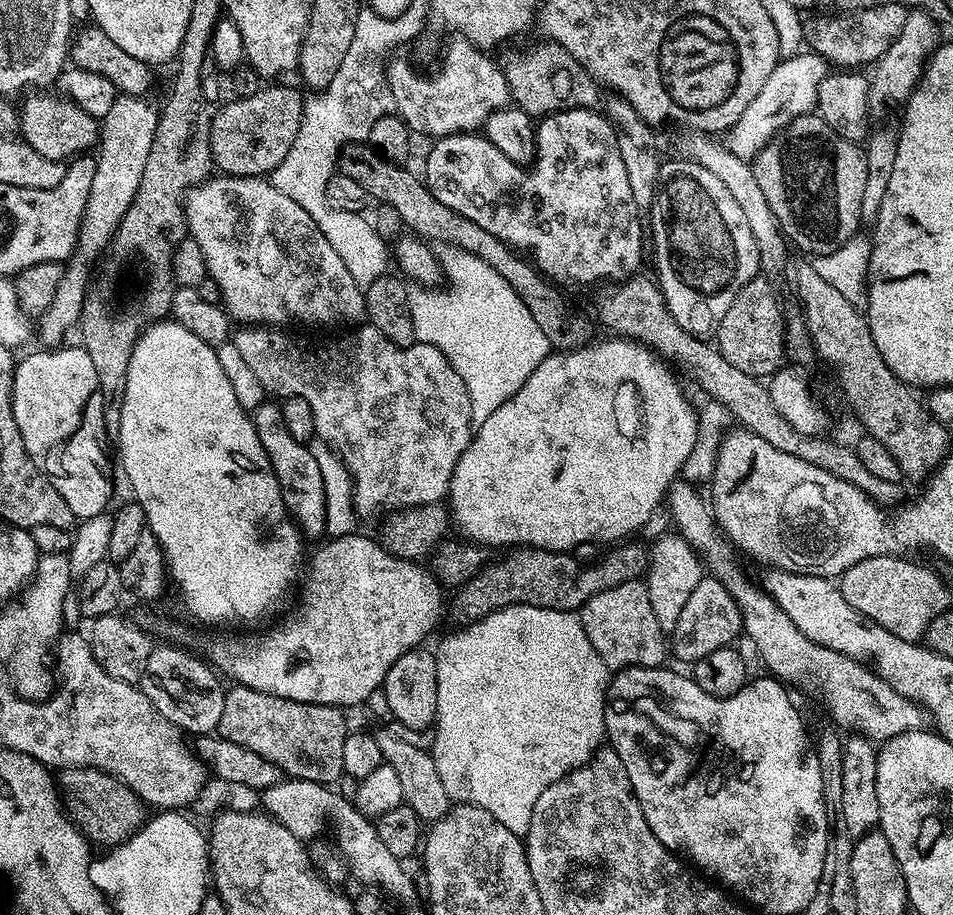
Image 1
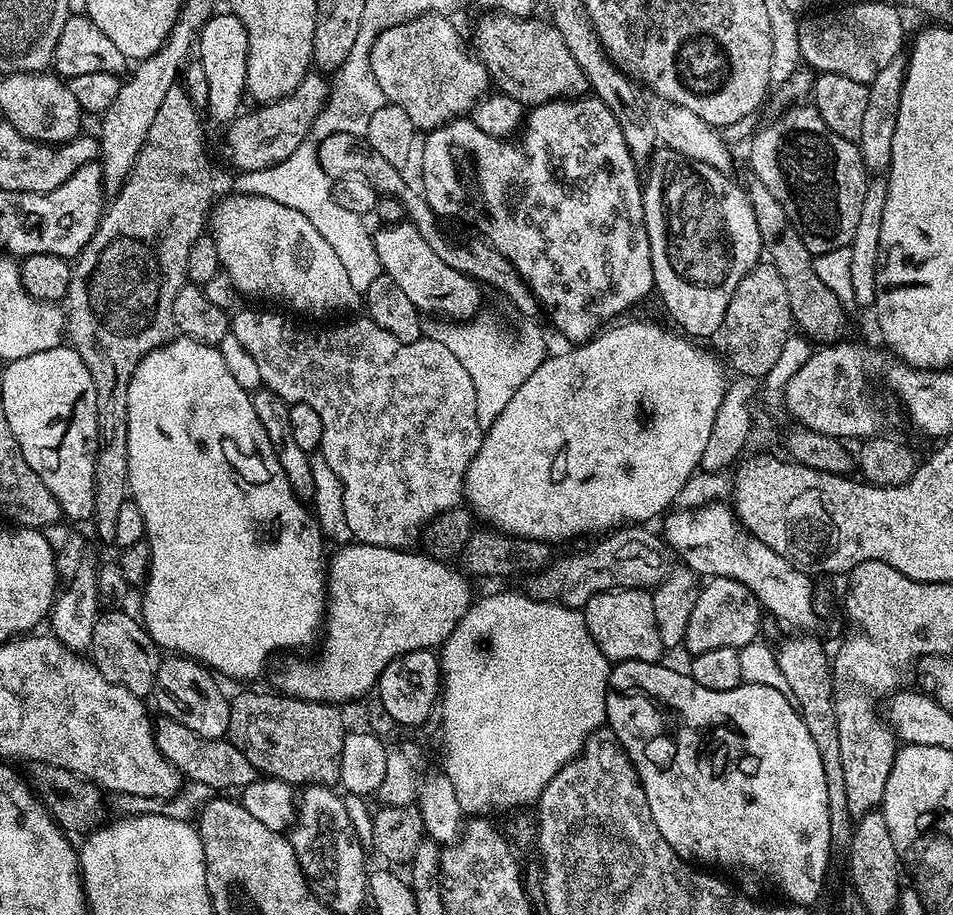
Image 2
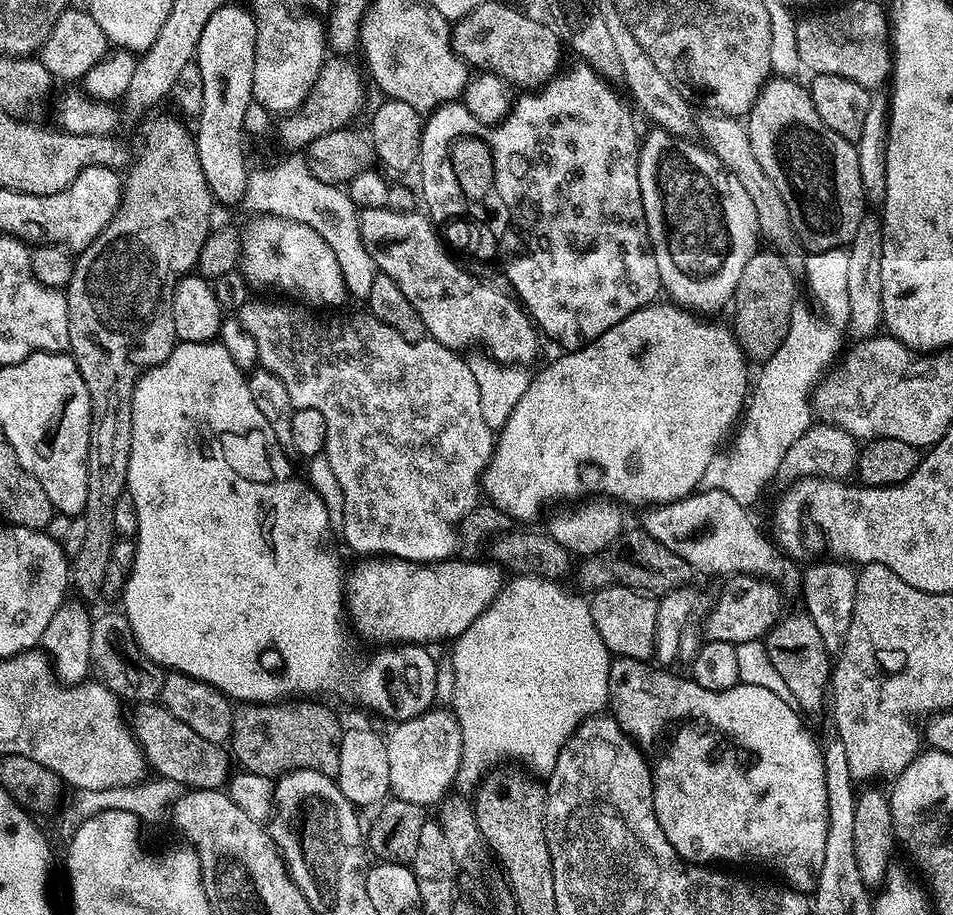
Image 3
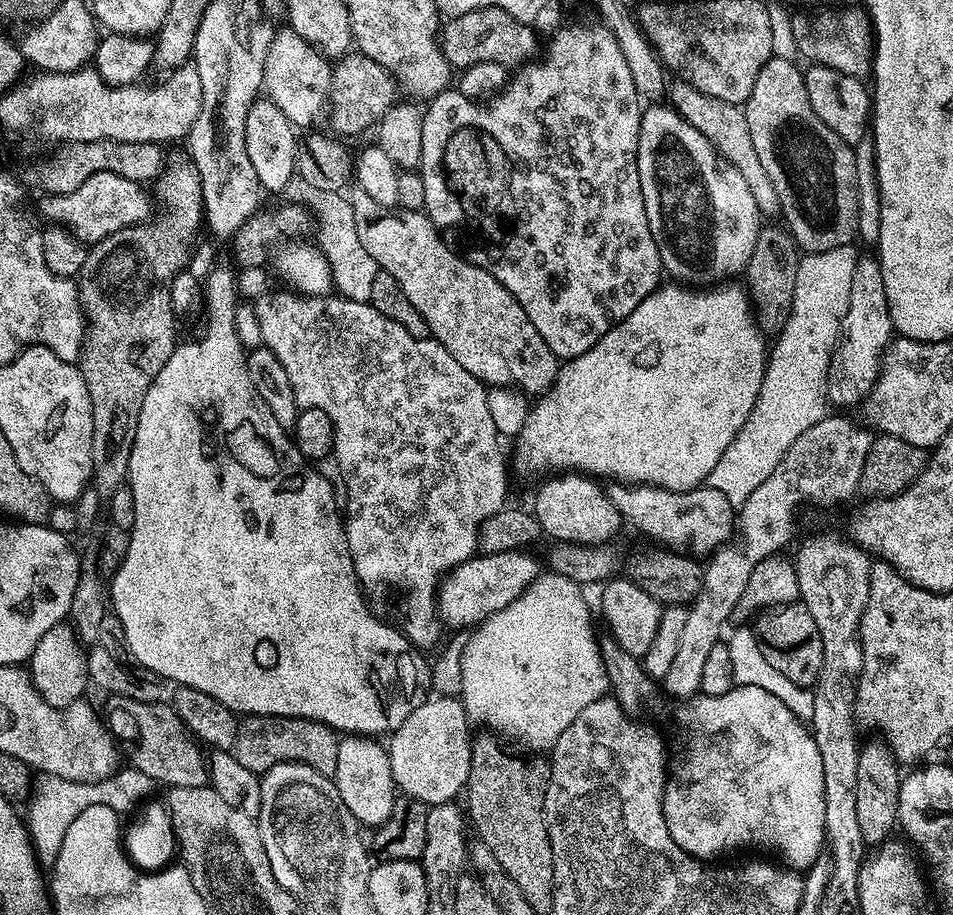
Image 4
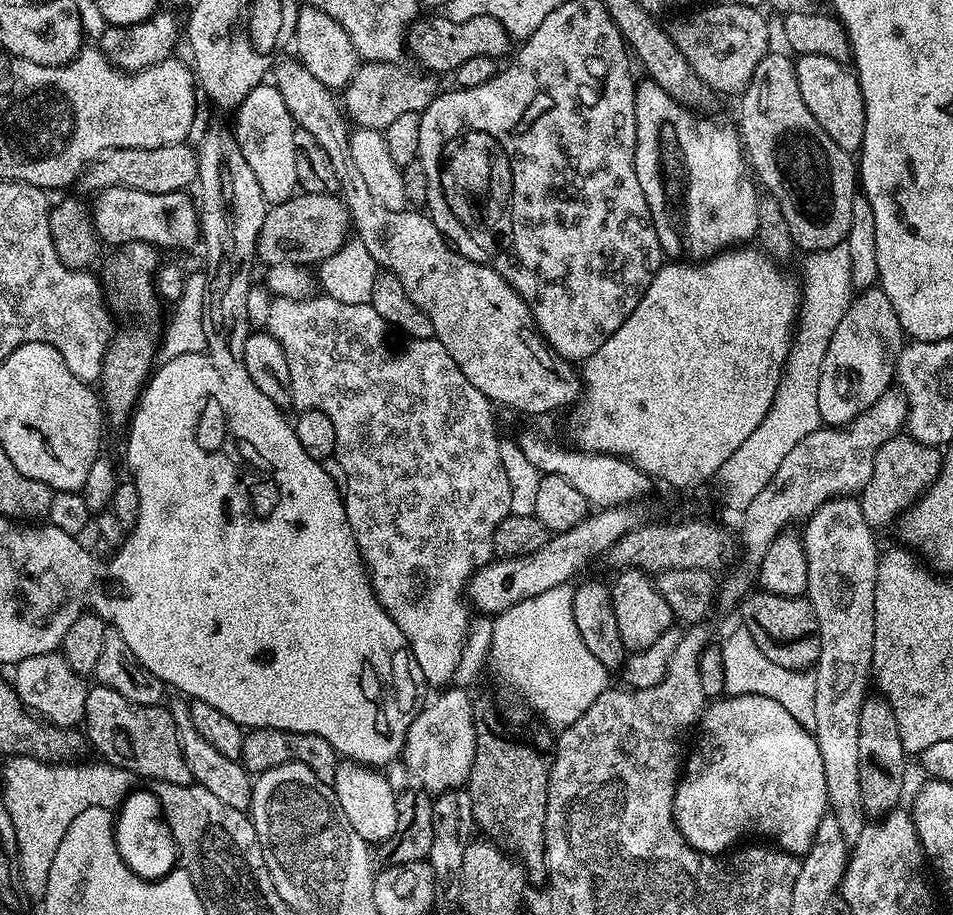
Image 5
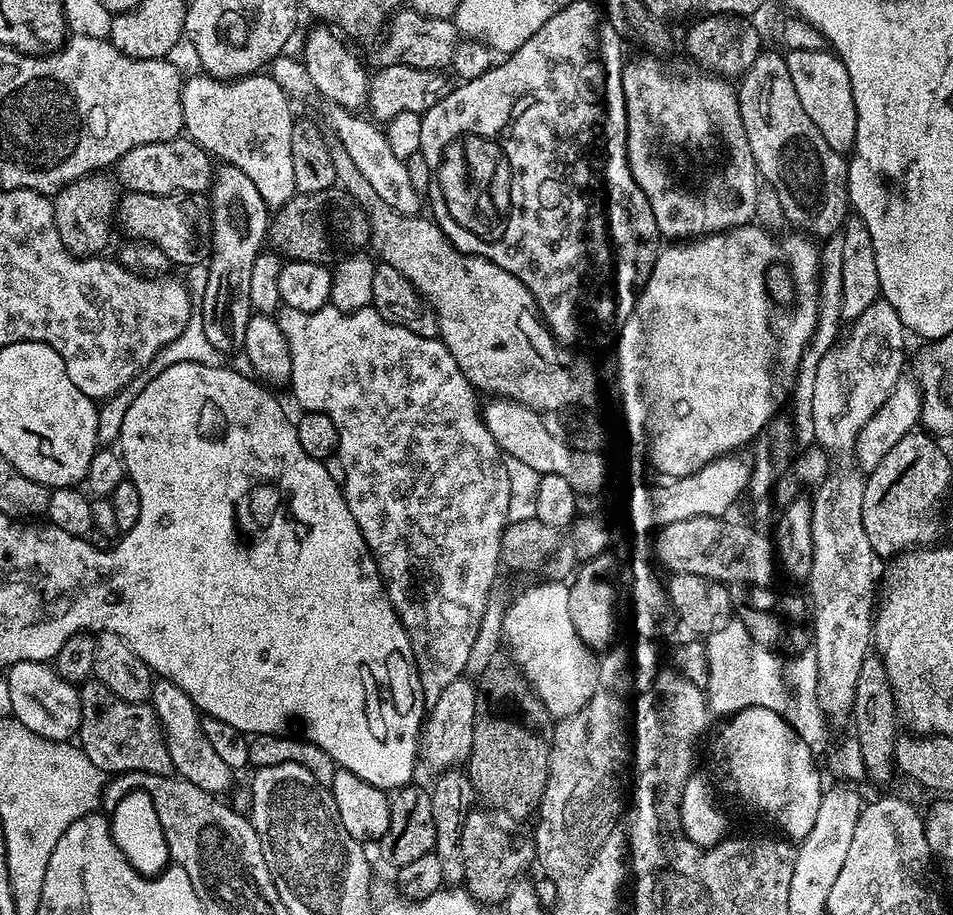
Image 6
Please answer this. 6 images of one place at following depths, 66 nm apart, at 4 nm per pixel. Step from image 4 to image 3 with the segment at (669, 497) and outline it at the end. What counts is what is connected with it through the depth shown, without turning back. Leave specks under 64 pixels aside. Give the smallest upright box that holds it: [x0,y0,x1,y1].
[643,490,802,589]

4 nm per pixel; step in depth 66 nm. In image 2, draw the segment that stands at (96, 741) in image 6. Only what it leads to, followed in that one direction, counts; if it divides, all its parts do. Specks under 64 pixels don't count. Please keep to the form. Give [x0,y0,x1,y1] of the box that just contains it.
[155,718,258,790]

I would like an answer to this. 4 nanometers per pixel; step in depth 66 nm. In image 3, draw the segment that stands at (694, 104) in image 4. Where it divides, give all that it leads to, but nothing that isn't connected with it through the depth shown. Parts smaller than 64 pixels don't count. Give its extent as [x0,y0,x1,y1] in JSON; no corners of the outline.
[694,110,806,273]

